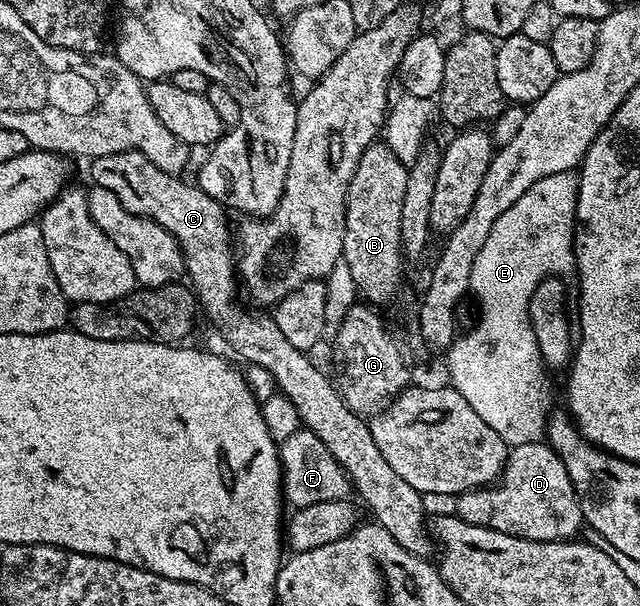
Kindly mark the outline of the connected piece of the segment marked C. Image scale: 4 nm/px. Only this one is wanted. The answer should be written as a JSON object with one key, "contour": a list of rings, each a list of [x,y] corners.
{"contour":[[[118,152],[116,154],[106,154],[105,156],[95,157],[95,159],[91,161],[91,164],[91,183],[95,185],[95,187],[110,190],[110,194],[114,194],[114,198],[118,198],[118,202],[122,202],[122,206],[126,206],[126,210],[130,210],[130,214],[138,214],[139,216],[145,216],[154,222],[158,222],[158,226],[162,226],[167,230],[169,234],[172,235],[173,238],[176,239],[178,246],[184,255],[184,271],[186,273],[187,279],[190,281],[190,287],[192,291],[196,293],[196,299],[198,301],[199,307],[202,309],[203,315],[205,312],[205,314],[208,315],[210,319],[212,319],[213,326],[216,327],[222,335],[224,335],[225,342],[228,343],[229,346],[232,347],[233,350],[241,356],[241,361],[247,362],[249,364],[257,364],[258,366],[263,366],[265,370],[270,370],[270,374],[274,374],[274,382],[276,383],[277,389],[279,389],[279,391],[283,393],[284,396],[294,404],[294,406],[297,407],[297,414],[300,415],[301,425],[303,425],[305,428],[309,428],[310,431],[312,431],[314,434],[318,434],[318,438],[322,438],[322,442],[326,442],[326,448],[330,450],[332,454],[334,454],[334,458],[342,466],[342,470],[344,473],[346,473],[346,475],[348,475],[348,479],[350,481],[351,487],[354,489],[354,492],[357,492],[357,494],[360,495],[362,499],[364,499],[365,504],[368,506],[369,510],[372,511],[371,519],[375,521],[375,523],[383,526],[385,530],[387,530],[387,532],[390,534],[390,538],[394,538],[394,542],[398,542],[398,546],[402,546],[404,549],[406,549],[406,551],[414,553],[415,556],[421,558],[427,557],[429,555],[427,552],[430,551],[431,548],[433,551],[434,541],[430,535],[430,528],[426,523],[426,520],[424,524],[424,503],[426,503],[425,497],[418,490],[414,490],[414,487],[410,486],[409,483],[405,481],[405,479],[400,478],[397,471],[395,471],[393,467],[390,466],[390,463],[386,462],[386,460],[383,458],[381,451],[378,450],[377,443],[374,442],[374,437],[371,434],[371,430],[369,428],[369,421],[365,419],[363,415],[360,415],[359,413],[354,412],[348,408],[347,402],[344,401],[344,397],[342,397],[341,393],[338,391],[337,385],[335,383],[332,385],[331,382],[328,381],[327,378],[324,377],[323,374],[320,373],[314,365],[312,365],[311,359],[313,357],[309,355],[309,353],[298,350],[294,346],[290,346],[290,341],[287,340],[284,335],[282,335],[282,330],[278,330],[275,319],[273,319],[271,315],[251,316],[251,314],[248,313],[247,310],[244,309],[238,301],[236,301],[236,288],[238,292],[238,260],[234,255],[234,232],[233,229],[232,232],[230,229],[228,229],[229,213],[226,211],[224,205],[221,204],[220,201],[214,199],[214,197],[210,194],[203,192],[202,189],[195,183],[187,184],[187,182],[184,181],[184,178],[181,178],[180,176],[172,176],[166,170],[158,170],[158,166],[154,166],[154,162],[150,162],[150,158],[146,158],[140,152]]]}

